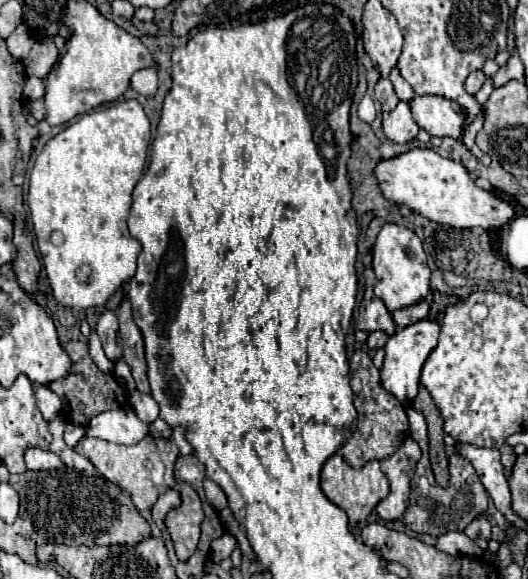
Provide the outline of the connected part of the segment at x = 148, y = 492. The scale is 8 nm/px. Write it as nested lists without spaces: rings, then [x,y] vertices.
[[[83,436],[79,444],[75,446],[75,452],[89,458],[93,466],[109,482],[117,484],[123,492],[127,492],[139,512],[149,510],[157,502],[157,496],[169,488],[167,478],[165,478],[165,464],[175,464],[175,460],[179,458],[179,450],[173,440],[151,438],[151,436],[145,436],[141,442],[133,446],[123,446],[123,444],[113,444],[113,442],[105,442],[99,438]]]

